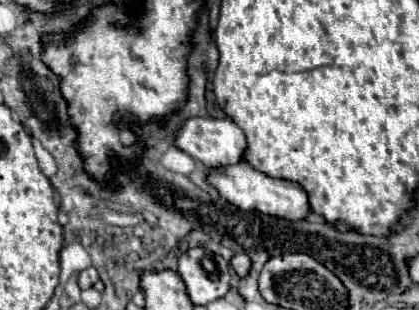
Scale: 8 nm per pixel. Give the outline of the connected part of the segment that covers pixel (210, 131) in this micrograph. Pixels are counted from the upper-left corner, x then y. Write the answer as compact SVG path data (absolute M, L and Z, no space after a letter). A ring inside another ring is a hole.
M194 117L188 119L178 137L176 137L176 147L186 151L188 155L192 155L194 159L202 161L208 167L228 167L228 165L236 165L240 161L244 161L246 157L246 137L244 131L232 121L232 119L212 119L212 117Z

